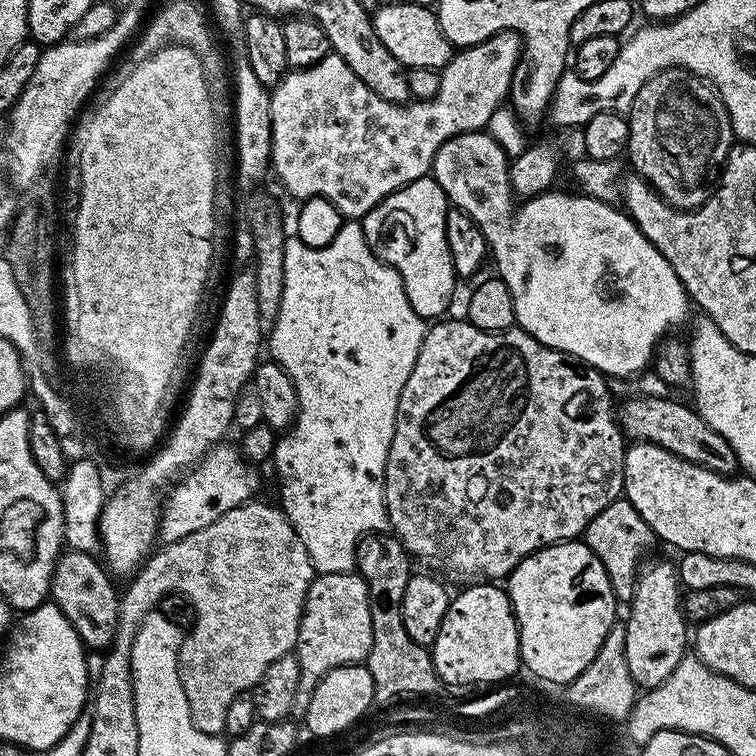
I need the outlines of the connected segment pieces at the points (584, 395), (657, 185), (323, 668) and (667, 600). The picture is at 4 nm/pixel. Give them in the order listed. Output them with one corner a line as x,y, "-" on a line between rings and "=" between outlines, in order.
448,319
433,323
425,331
414,370
410,370
410,378
406,378
406,386
402,386
402,394
398,398
394,438
390,442
390,454
386,458
384,471
384,505
388,528
402,542
409,557
421,556
424,560
433,560
441,564
450,575
460,575
462,579
468,580
464,582
472,582
477,578
500,582
511,576
513,570
539,548
549,548
552,544
583,537
588,523
602,514
610,502
621,499
624,490
626,437
614,404
612,408
609,381
597,368
580,363
570,354
548,348
523,330
483,332
468,323
467,319
=
667,68
642,86
626,115
630,126
626,160
632,163
631,171
672,207
701,208
712,195
728,152
734,147
724,99
694,73
=
355,571
313,575
312,585
304,599
294,649
300,673
298,691
294,693
292,716
304,717
306,706
310,706
310,694
314,694
314,686
318,686
318,682
322,682
330,670
338,670
338,666
365,663
371,645
370,598
363,578
=
666,561
657,564
645,563
636,578
636,589
630,601
632,609
624,624
626,630
626,666
630,666
630,678
634,678
637,689
660,688
678,662
690,648
690,628
684,618
682,588
678,583
678,572

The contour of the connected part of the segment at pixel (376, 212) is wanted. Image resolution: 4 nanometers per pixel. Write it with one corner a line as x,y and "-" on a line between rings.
426,175
402,186
397,192
391,192
362,218
364,237
372,247
372,253
400,275
414,314
426,322
435,321
447,313
444,311
458,283
454,262
450,258
450,246
446,246
449,207
448,195
442,186
438,186
431,175

